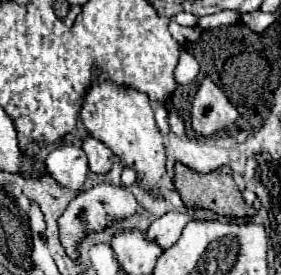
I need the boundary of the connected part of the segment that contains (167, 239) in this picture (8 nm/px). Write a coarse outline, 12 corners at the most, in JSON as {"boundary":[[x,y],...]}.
{"boundary":[[168,212],[150,224],[146,240],[168,250],[188,222],[188,214]]}

